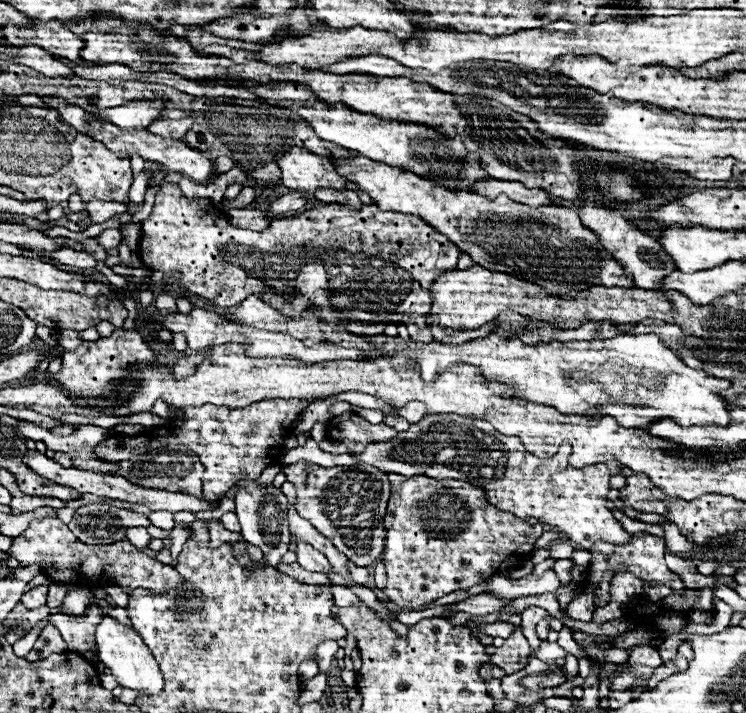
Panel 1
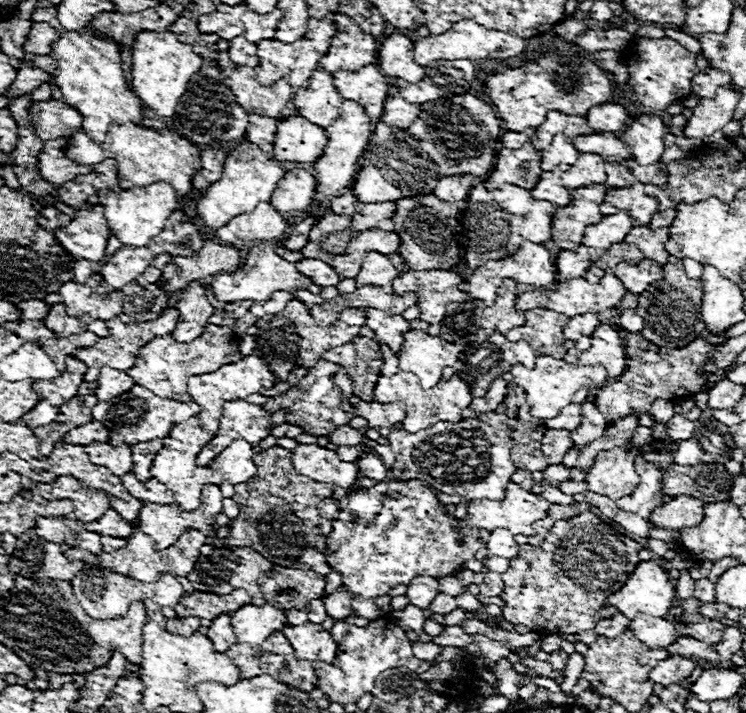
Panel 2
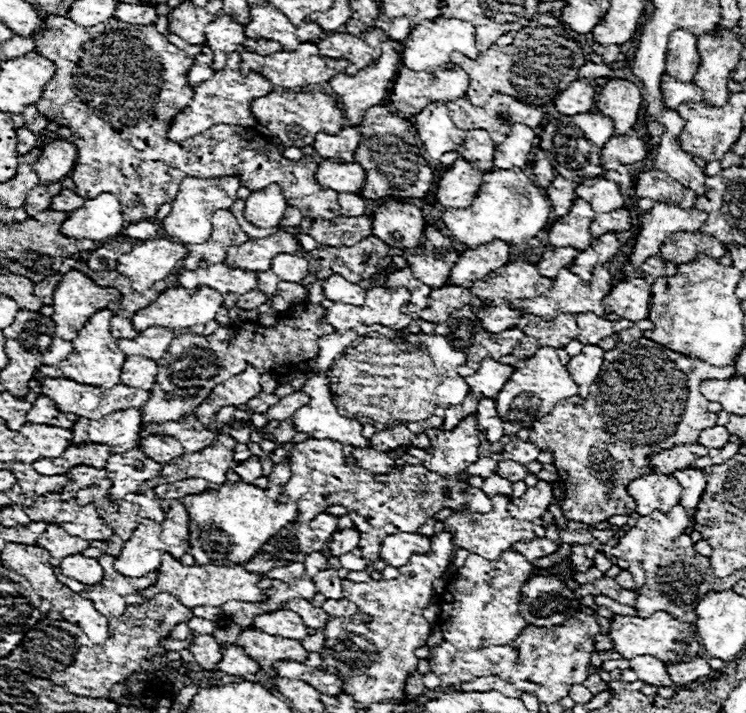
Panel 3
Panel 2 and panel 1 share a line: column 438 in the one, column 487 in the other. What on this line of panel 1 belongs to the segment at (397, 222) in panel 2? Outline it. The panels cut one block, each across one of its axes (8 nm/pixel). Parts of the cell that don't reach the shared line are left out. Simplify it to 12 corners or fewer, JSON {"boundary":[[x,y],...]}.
{"boundary":[[336,160],[380,210],[540,286],[634,286],[572,208]]}

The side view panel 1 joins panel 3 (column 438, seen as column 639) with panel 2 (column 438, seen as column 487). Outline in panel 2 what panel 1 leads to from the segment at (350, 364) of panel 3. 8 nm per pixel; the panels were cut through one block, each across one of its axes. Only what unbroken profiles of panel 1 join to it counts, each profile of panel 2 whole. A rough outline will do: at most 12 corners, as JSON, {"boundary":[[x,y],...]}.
{"boundary":[[410,330],[398,358],[422,388],[440,380],[462,352],[476,349]]}

